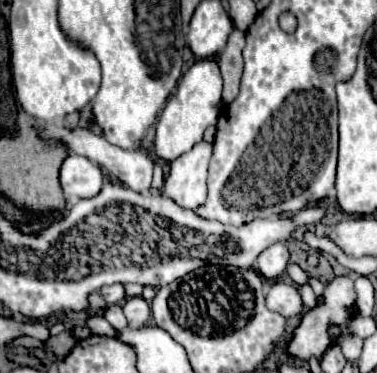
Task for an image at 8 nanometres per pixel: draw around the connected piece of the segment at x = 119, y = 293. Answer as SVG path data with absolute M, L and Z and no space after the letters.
M111 284L111 286L103 286L101 296L105 298L105 302L107 302L109 306L121 304L121 302L127 298L127 294L125 294L125 286L123 286L123 284Z

